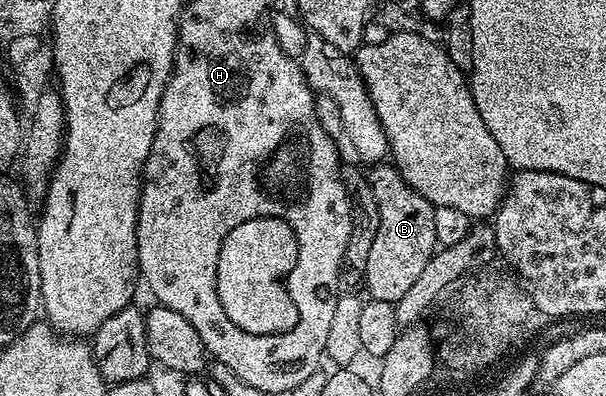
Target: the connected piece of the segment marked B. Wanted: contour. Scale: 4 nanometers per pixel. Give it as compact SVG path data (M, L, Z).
M380 162L366 177L377 202L379 225L365 266L365 292L370 299L395 304L413 287L413 282L417 282L421 270L425 270L425 262L437 251L433 230L436 207L405 182L394 163Z

